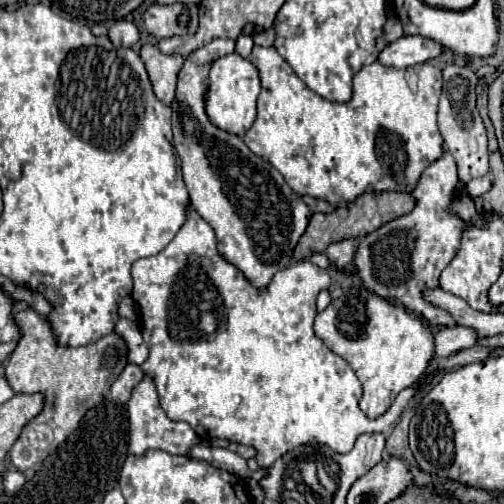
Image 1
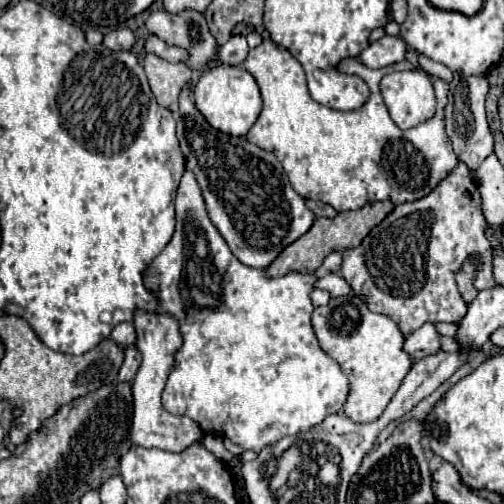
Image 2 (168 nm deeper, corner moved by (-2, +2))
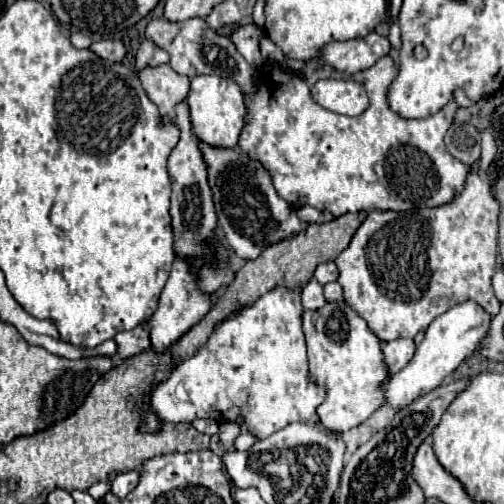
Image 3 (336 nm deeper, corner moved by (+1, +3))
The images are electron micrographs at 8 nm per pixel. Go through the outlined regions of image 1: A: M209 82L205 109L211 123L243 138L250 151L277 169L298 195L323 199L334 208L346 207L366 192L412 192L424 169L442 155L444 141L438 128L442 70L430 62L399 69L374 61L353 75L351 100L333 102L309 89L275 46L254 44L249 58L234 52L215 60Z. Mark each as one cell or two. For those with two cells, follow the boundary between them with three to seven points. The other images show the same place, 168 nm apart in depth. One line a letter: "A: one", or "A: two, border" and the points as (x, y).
A: two, border (248, 58), (258, 71), (260, 90), (255, 101), (254, 120), (244, 132), (243, 137)

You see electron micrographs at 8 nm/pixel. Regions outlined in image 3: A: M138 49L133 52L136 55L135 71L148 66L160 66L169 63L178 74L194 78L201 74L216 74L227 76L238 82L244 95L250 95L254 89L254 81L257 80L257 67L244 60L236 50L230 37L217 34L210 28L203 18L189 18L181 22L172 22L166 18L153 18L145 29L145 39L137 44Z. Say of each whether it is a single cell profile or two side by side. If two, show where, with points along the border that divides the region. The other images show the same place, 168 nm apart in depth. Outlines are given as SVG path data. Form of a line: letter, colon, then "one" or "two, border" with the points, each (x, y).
A: two, border (145, 39), (151, 39), (159, 45), (168, 54), (169, 62)

